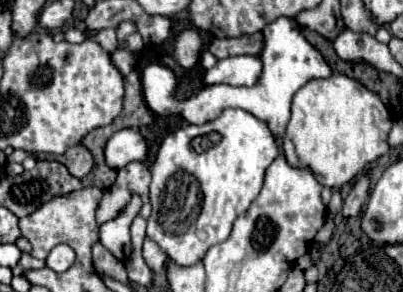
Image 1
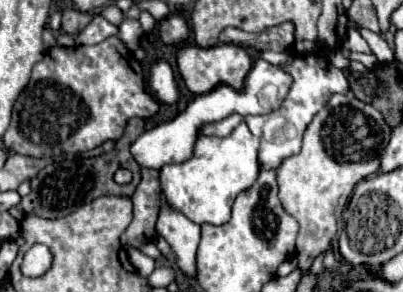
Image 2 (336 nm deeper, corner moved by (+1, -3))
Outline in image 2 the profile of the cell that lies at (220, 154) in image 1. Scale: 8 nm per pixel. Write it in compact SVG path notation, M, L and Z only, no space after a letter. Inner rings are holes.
M240 124L226 138L200 136L190 160L168 164L160 170L160 184L166 202L196 224L226 224L230 220L234 198L250 188L260 174L258 146L260 140L246 128L246 124Z

